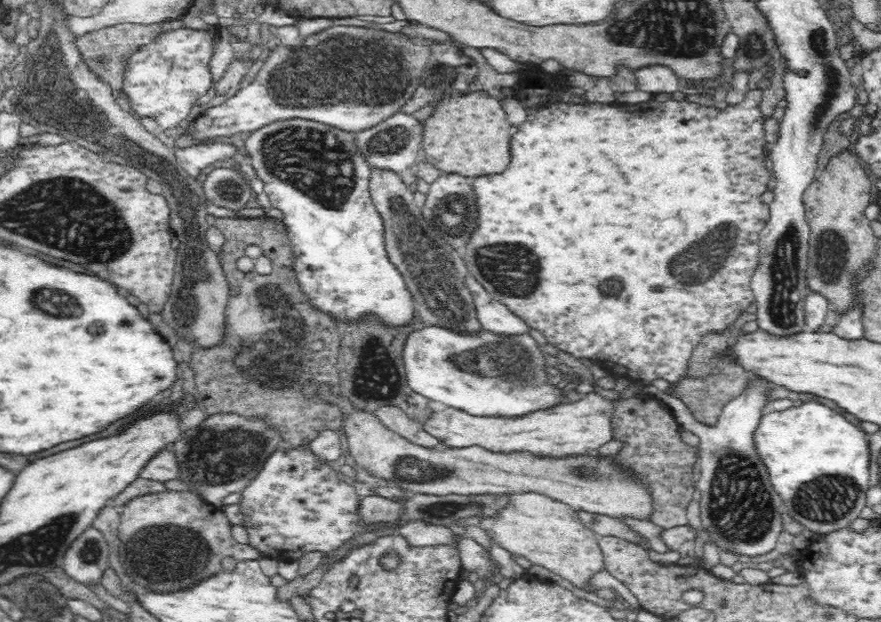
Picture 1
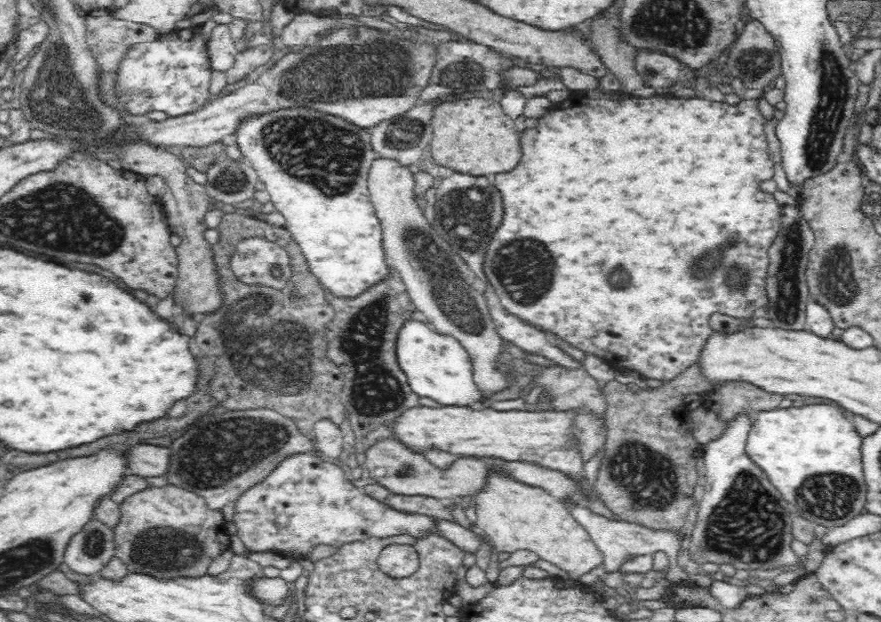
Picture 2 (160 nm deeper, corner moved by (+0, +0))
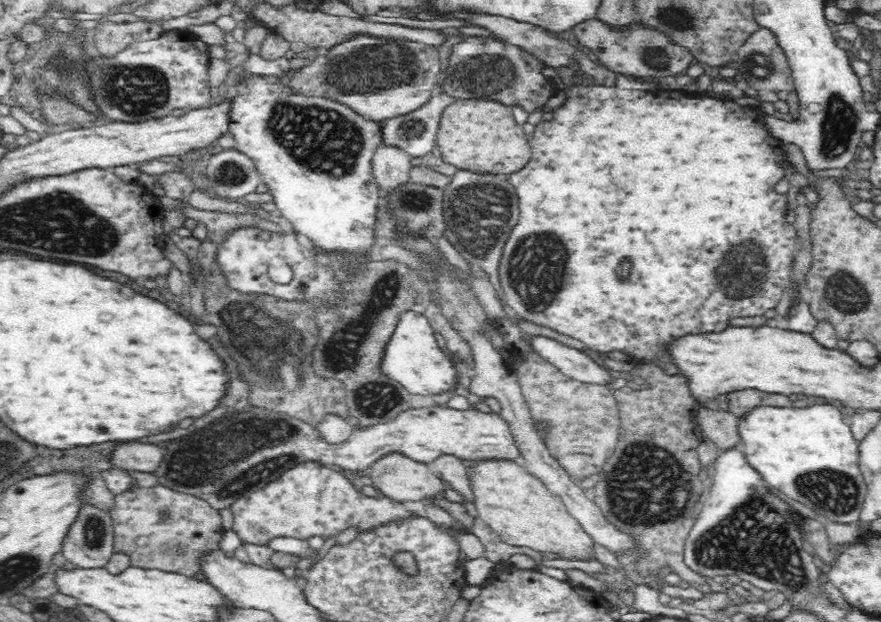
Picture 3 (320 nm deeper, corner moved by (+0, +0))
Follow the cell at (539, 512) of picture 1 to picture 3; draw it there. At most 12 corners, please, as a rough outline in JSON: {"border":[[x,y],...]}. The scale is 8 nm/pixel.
{"border":[[512,460],[469,477],[477,514],[510,546],[594,560],[593,538]]}

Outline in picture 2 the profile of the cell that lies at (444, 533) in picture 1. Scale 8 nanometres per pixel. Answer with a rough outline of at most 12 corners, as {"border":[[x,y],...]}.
{"border":[[316,452],[292,453],[234,502],[247,552],[295,559],[369,537],[420,540]]}

